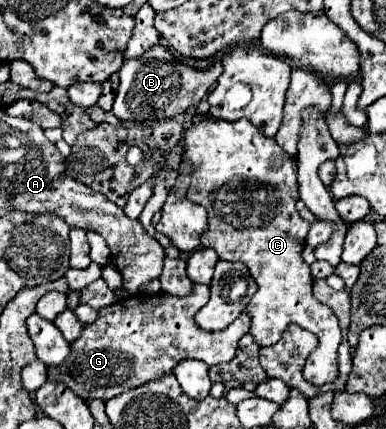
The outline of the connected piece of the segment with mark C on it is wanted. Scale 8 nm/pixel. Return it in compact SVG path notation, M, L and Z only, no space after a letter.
M202 120L194 122L184 130L182 152L180 158L190 162L194 168L192 184L186 192L188 200L204 206L208 210L210 228L202 236L204 248L214 248L220 260L240 260L250 268L258 284L258 292L252 296L246 314L250 316L250 334L258 342L258 346L272 346L280 340L284 326L298 324L310 332L314 332L320 340L320 346L310 354L304 366L304 378L312 384L326 384L336 378L336 348L342 342L340 326L332 310L320 304L312 296L312 274L310 266L302 260L304 238L310 230L310 222L302 220L296 210L298 202L298 182L296 182L296 158L288 156L274 138L266 138L250 120Z

